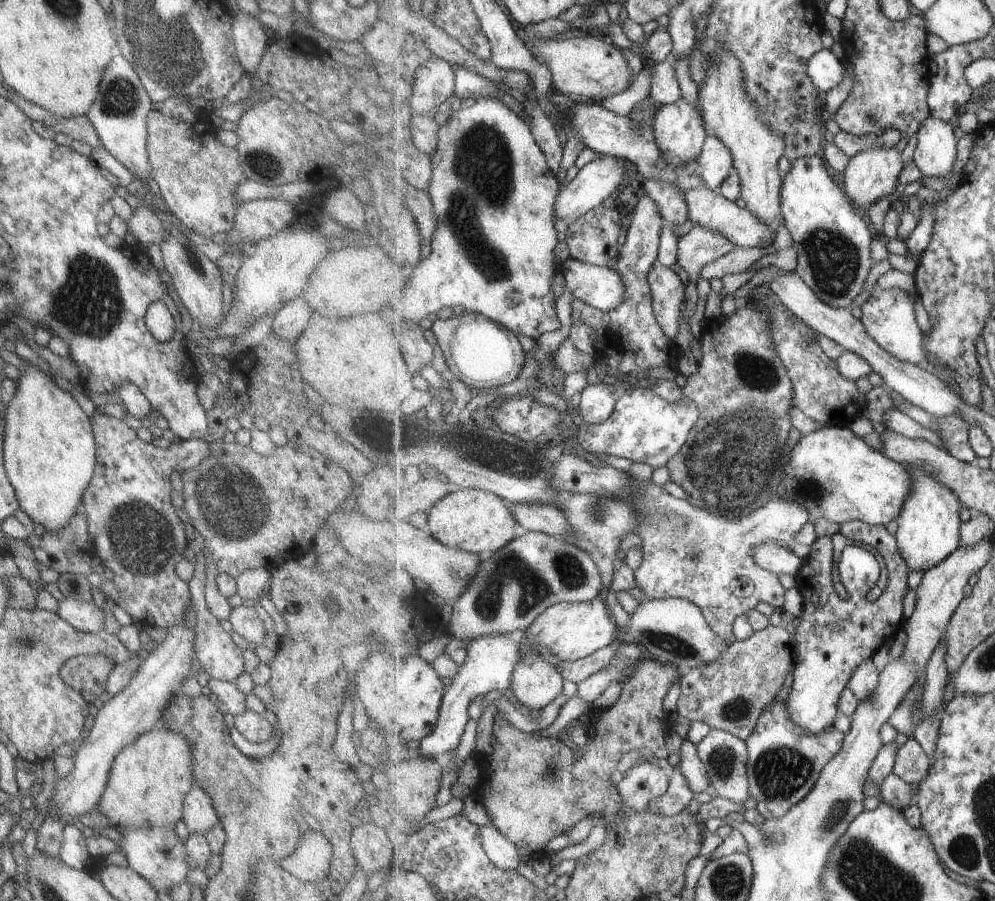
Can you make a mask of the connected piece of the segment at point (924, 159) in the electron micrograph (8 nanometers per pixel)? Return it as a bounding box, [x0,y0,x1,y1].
[913,115,957,178]

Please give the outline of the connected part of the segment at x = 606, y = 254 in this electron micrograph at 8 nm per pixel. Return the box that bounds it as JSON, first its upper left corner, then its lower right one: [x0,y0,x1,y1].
[566,203,628,267]

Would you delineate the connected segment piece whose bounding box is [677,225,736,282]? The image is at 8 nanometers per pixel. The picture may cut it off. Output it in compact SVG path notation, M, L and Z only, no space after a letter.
M694 226L679 242L677 265L687 273L691 282L697 282L701 270L710 262L729 254L736 247L721 232Z

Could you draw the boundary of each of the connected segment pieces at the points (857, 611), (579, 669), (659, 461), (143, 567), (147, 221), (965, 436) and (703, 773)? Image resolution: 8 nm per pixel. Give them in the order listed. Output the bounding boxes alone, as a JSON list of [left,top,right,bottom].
[[787,521,911,734],[554,638,627,685],[576,388,699,469],[80,412,209,629],[124,204,167,247],[937,413,978,463],[677,736,711,792]]

